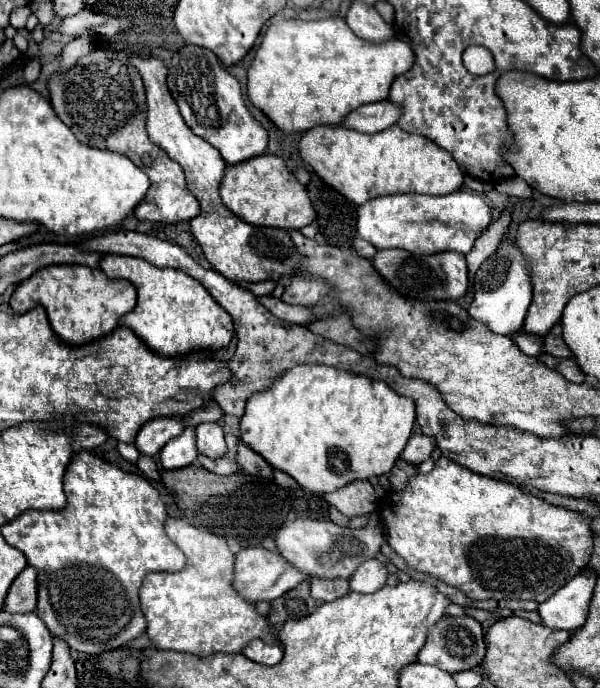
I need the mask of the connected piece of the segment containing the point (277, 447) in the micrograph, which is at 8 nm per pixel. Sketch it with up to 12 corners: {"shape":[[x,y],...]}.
{"shape":[[328,365],[248,399],[240,439],[312,493],[388,473],[414,401]]}

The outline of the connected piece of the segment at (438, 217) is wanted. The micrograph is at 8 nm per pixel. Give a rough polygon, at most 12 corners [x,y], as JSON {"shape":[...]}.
{"shape":[[472,191],[358,207],[376,249],[470,253],[492,211]]}

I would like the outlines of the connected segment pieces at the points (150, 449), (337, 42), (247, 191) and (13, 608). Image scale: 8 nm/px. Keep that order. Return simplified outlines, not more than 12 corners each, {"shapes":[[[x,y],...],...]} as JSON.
{"shapes":[[[184,417],[142,425],[136,447],[156,455],[184,431]],[[342,17],[268,27],[248,97],[286,133],[338,125],[416,61]],[[282,157],[228,165],[220,195],[250,225],[316,219]],[[26,567],[12,583],[4,611],[36,609],[36,569]]]}

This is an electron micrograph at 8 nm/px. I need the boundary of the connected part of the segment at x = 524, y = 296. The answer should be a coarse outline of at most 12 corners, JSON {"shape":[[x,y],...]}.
{"shape":[[500,243],[474,279],[468,313],[492,331],[522,329],[532,303],[526,259]]}

